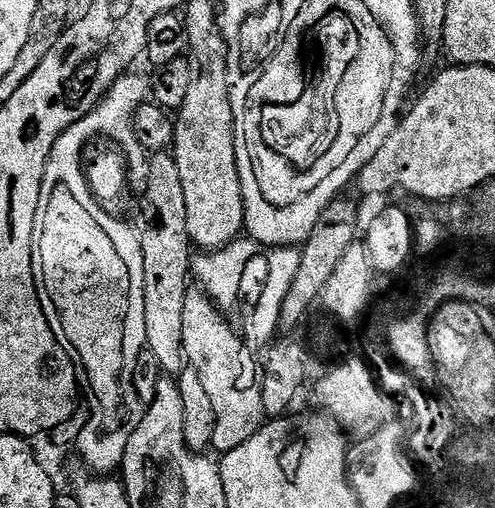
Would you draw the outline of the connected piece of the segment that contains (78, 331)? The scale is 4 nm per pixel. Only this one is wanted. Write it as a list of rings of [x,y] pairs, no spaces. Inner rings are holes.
[[[128,75],[117,81],[106,92],[99,105],[78,123],[67,128],[55,141],[50,159],[47,160],[46,171],[43,172],[32,236],[32,268],[37,270],[45,296],[50,297],[49,302],[60,317],[65,342],[82,366],[83,372],[84,369],[88,372],[88,385],[96,400],[90,406],[88,420],[83,423],[83,429],[74,444],[75,451],[80,452],[81,459],[96,475],[112,475],[115,474],[112,473],[115,469],[117,472],[123,466],[126,443],[130,443],[130,435],[134,435],[146,412],[146,405],[140,402],[143,401],[142,395],[134,383],[136,364],[140,362],[140,355],[145,352],[148,343],[146,325],[143,321],[137,321],[146,313],[144,266],[136,258],[138,237],[135,230],[132,231],[126,222],[119,221],[114,214],[108,213],[101,202],[95,201],[90,195],[90,187],[80,185],[80,177],[76,177],[72,169],[76,169],[76,149],[80,149],[87,136],[118,131],[117,126],[104,125],[104,120],[124,121],[124,117],[132,120],[134,111],[145,104],[147,88],[135,87],[136,83],[131,77]],[[88,445],[96,445],[92,453],[88,450]]]

